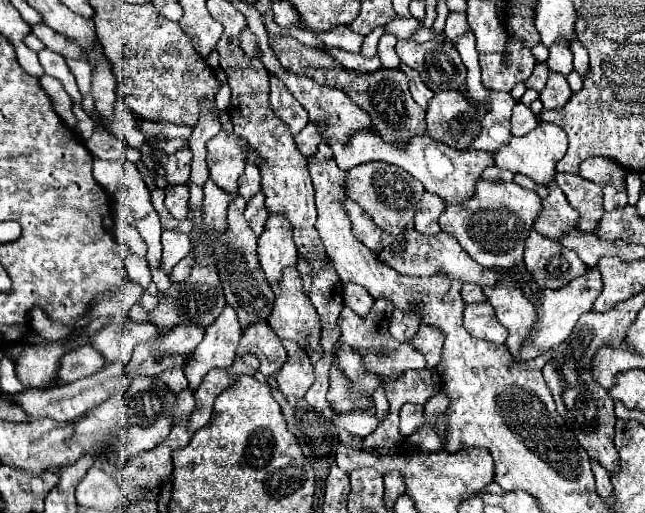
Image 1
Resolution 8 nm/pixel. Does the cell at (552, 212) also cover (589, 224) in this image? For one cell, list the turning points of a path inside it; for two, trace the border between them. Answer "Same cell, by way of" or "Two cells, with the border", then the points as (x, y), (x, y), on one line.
Two cells, with the border (555, 181), (557, 186), (564, 192), (569, 204), (580, 214), (577, 228)

